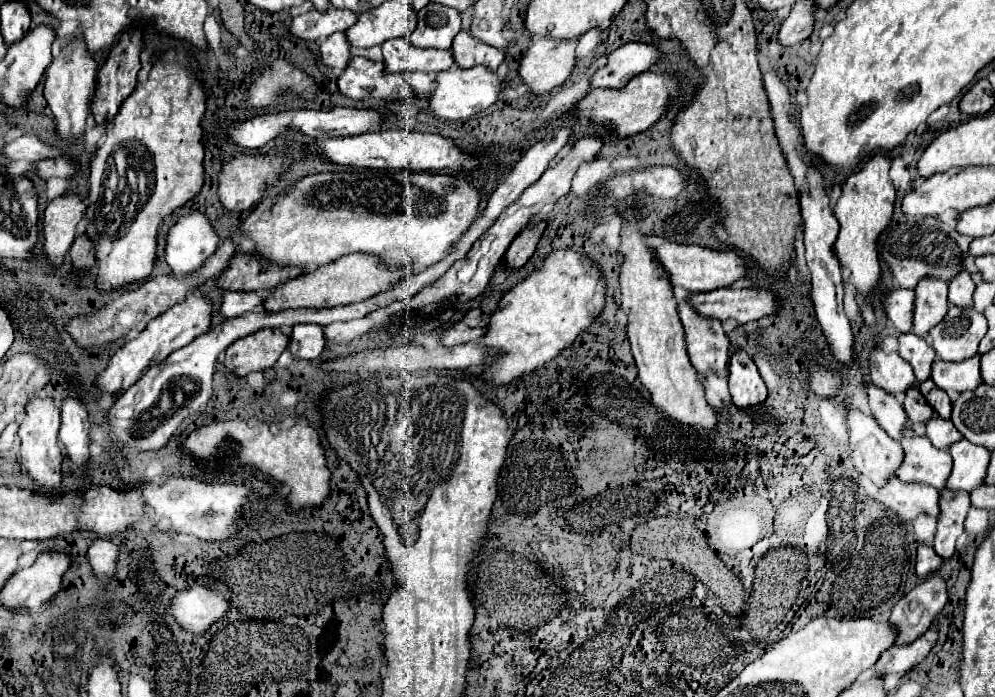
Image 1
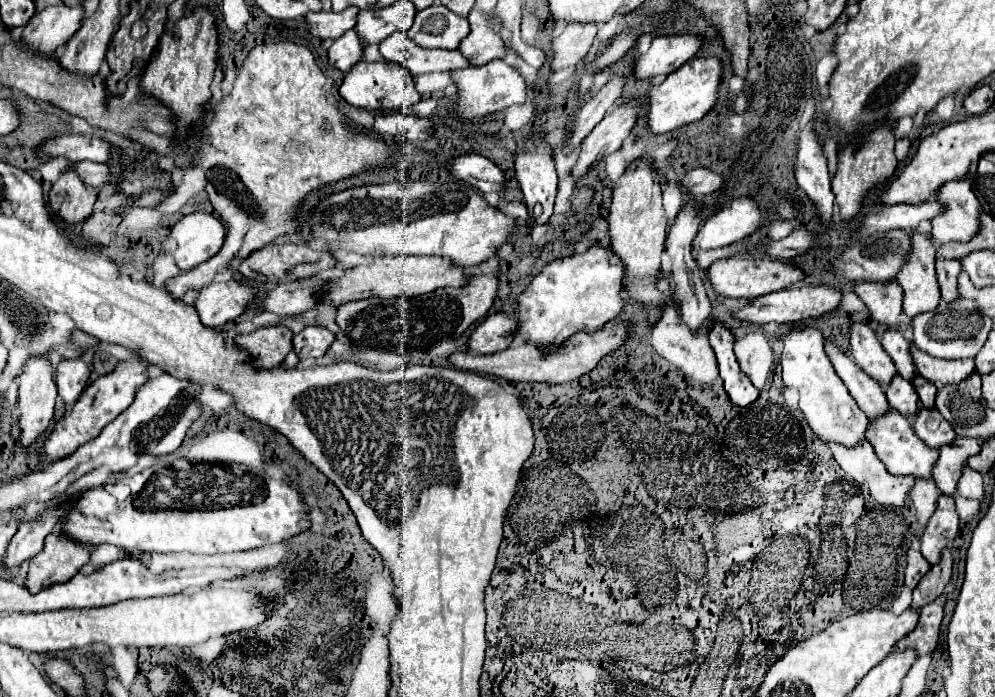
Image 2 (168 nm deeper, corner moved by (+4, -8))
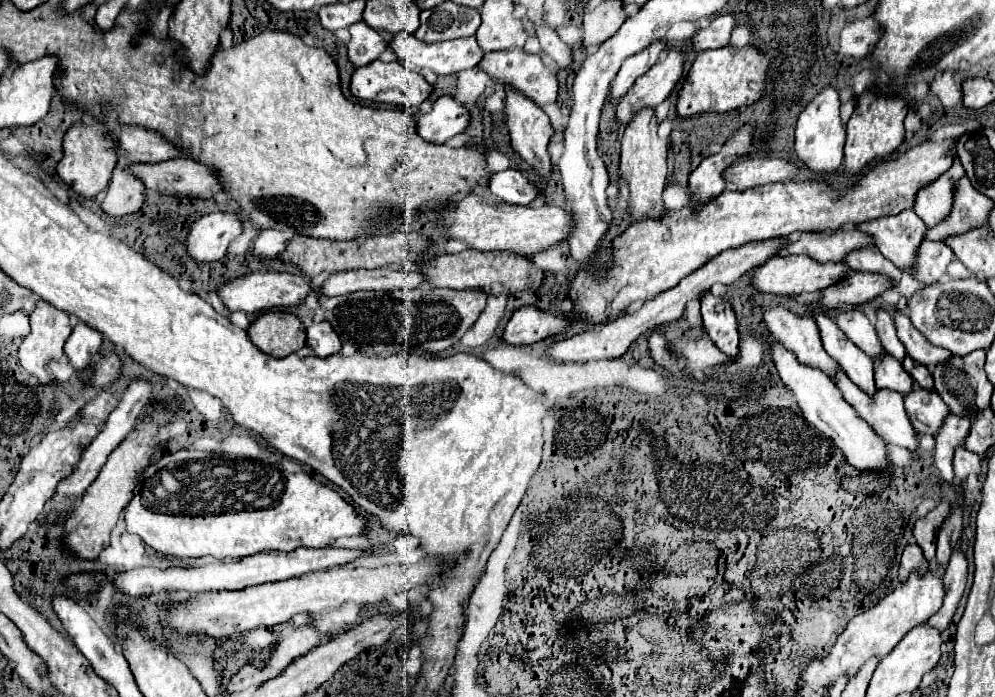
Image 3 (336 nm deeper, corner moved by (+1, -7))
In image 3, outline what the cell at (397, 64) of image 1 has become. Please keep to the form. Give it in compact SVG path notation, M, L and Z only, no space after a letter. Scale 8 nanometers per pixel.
M396 33L394 39L390 41L390 47L398 55L398 61L406 67L412 69L430 69L436 75L454 75L464 69L472 69L480 63L484 57L484 51L480 51L480 45L476 43L476 37L464 37L464 39L454 39L454 41L440 41L440 43L424 43L416 39L410 33Z

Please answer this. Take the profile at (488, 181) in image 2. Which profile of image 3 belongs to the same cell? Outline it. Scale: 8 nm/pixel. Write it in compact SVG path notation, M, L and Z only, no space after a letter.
M506 169L490 177L490 191L506 203L528 205L540 197L540 189L516 169Z

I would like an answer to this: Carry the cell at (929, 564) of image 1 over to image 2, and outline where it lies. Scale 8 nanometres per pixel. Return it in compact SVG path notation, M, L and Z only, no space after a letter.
M909 550L907 552L907 570L905 570L905 586L915 588L919 580L929 572L931 564L921 556L919 550Z

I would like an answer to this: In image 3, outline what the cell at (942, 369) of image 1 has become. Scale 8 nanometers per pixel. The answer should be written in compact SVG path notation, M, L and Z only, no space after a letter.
M902 311L894 313L894 325L898 331L900 341L906 347L906 353L920 365L926 365L930 371L936 367L936 363L946 361L950 357L950 353L942 347L932 345L920 331L916 331L912 327L912 321L908 315L904 315Z

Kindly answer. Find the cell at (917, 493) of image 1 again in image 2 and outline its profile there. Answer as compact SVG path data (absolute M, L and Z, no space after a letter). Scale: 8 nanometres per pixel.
M863 442L859 444L857 448L845 448L845 446L839 446L839 444L829 444L835 460L839 462L839 466L849 474L853 476L853 480L861 486L861 492L863 492L863 498L867 502L875 502L875 504L885 504L885 506L895 506L895 508L903 508L905 500L909 498L909 492L915 484L915 478L911 476L891 476L885 466L881 464L881 460L877 458L873 446L869 442Z

